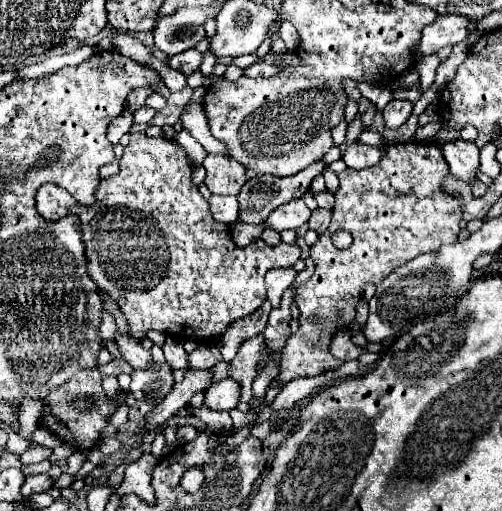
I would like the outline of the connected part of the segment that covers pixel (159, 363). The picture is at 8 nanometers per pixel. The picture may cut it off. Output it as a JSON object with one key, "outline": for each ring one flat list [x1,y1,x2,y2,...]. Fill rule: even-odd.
{"outline":[[152,345,150,349,152,359,154,359,154,367,162,367,162,371,134,371,132,373,132,383,130,383,130,393,138,399,138,401,150,401,150,403,158,403,160,399,164,399,172,387,174,387,174,377,172,377,172,369,170,365,164,361,162,349,158,345]]}

